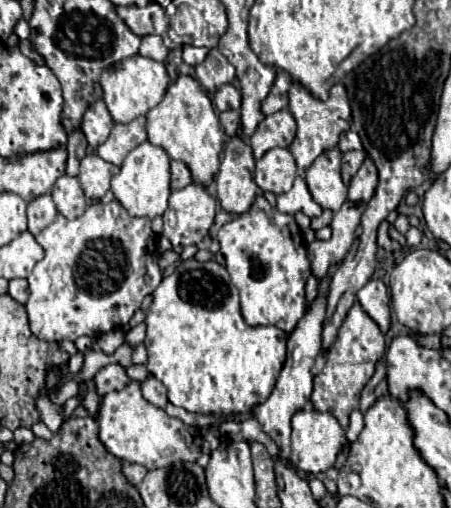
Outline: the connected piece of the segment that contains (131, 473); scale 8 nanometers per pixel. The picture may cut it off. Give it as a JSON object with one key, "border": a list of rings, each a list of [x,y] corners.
{"border":[[[123,463],[123,469],[121,473],[125,475],[125,479],[131,483],[131,485],[139,485],[147,473],[147,469],[143,465],[135,465],[135,463]]]}

